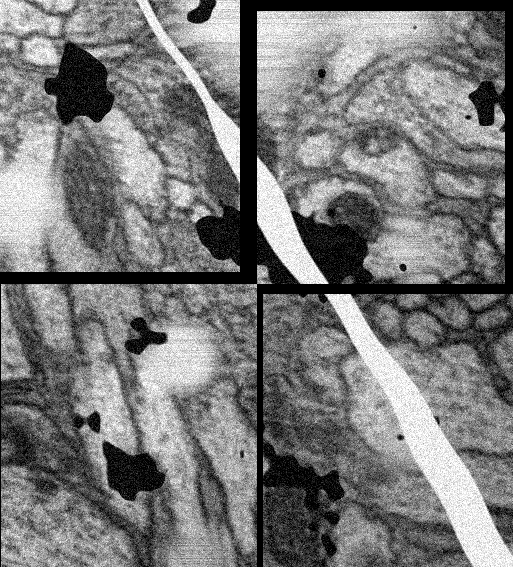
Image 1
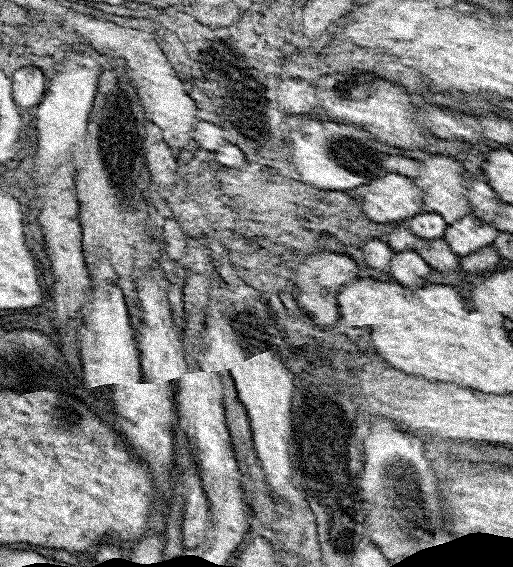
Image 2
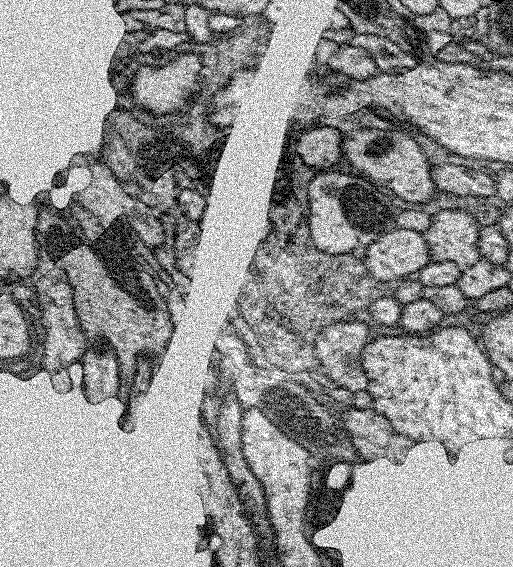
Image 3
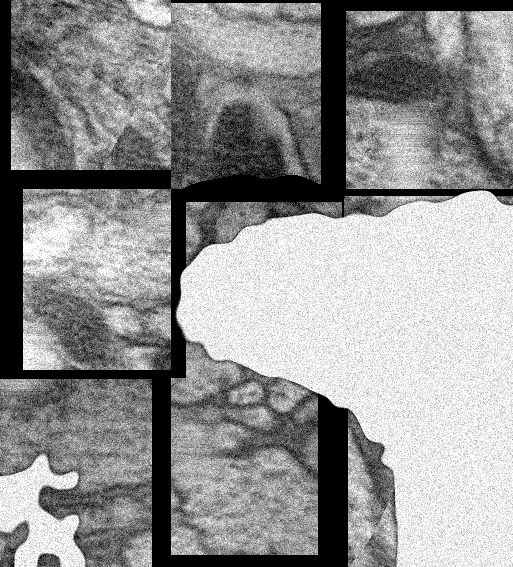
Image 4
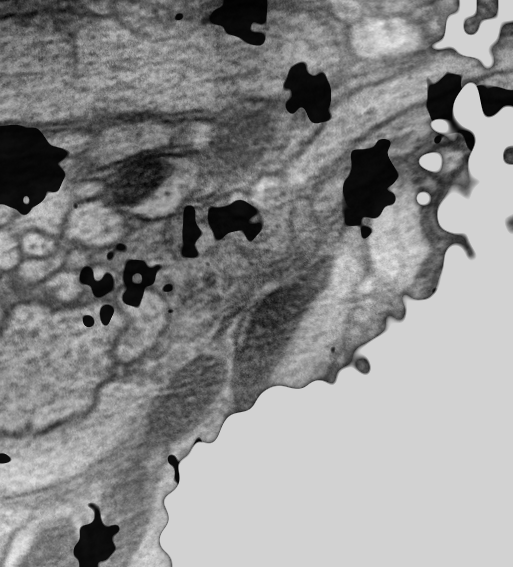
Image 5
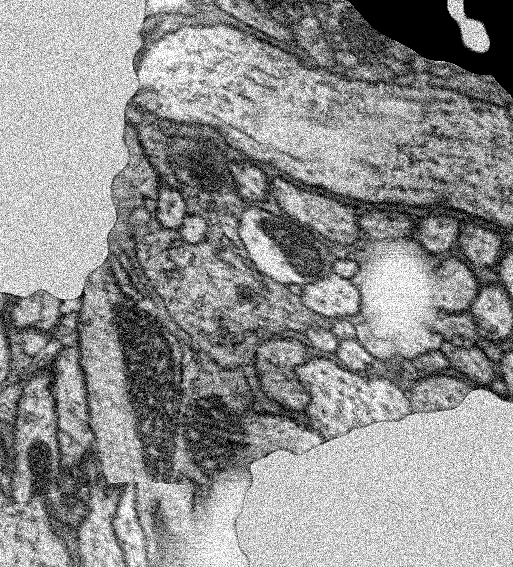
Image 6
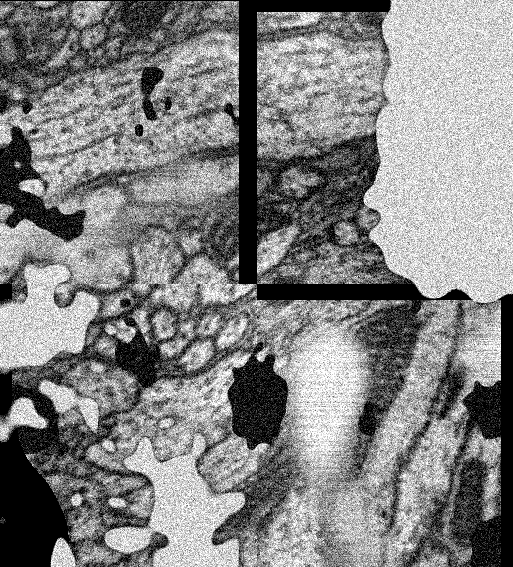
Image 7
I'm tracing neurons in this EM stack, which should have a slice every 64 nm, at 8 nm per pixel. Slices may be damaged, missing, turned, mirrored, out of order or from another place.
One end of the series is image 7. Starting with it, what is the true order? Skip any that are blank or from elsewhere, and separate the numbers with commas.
7, 6, 5, 4, 3, 2, 1

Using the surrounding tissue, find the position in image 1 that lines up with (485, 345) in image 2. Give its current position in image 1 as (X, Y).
(478, 404)

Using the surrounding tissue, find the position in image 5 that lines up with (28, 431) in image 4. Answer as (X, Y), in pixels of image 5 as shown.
(91, 45)

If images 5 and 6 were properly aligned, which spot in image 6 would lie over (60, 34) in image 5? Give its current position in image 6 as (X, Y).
(439, 113)

